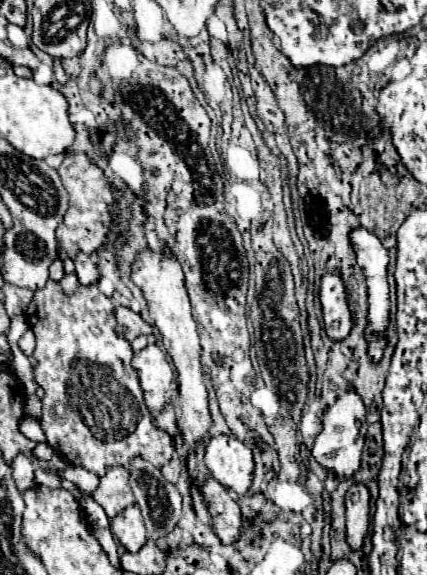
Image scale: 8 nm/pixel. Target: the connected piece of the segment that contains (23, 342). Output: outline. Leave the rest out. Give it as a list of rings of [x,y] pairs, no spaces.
[[[30,329],[22,335],[22,339],[18,341],[18,347],[22,349],[22,353],[26,357],[32,357],[32,353],[34,353],[34,333]]]

